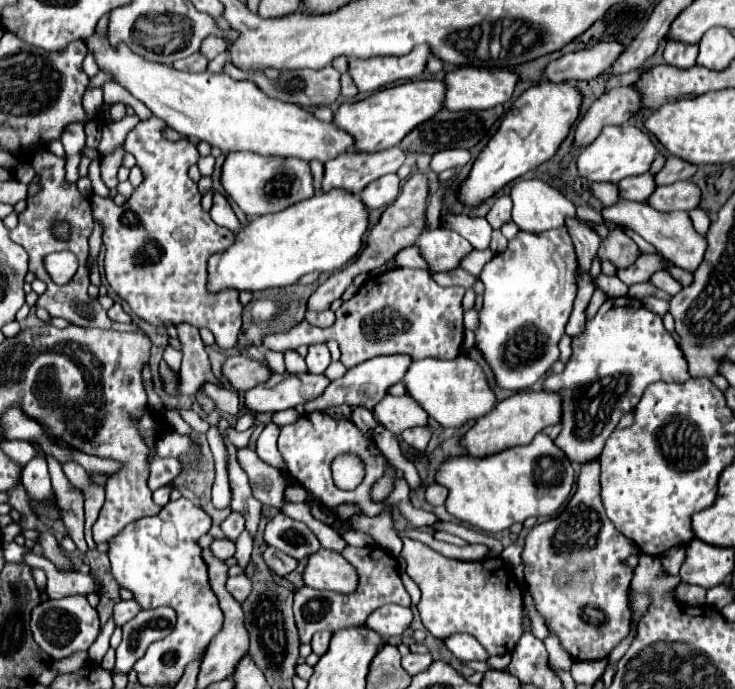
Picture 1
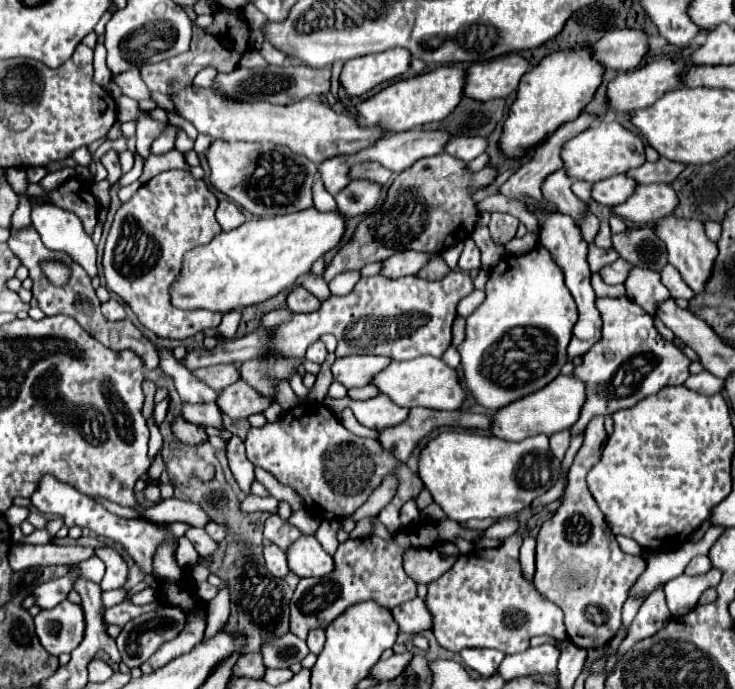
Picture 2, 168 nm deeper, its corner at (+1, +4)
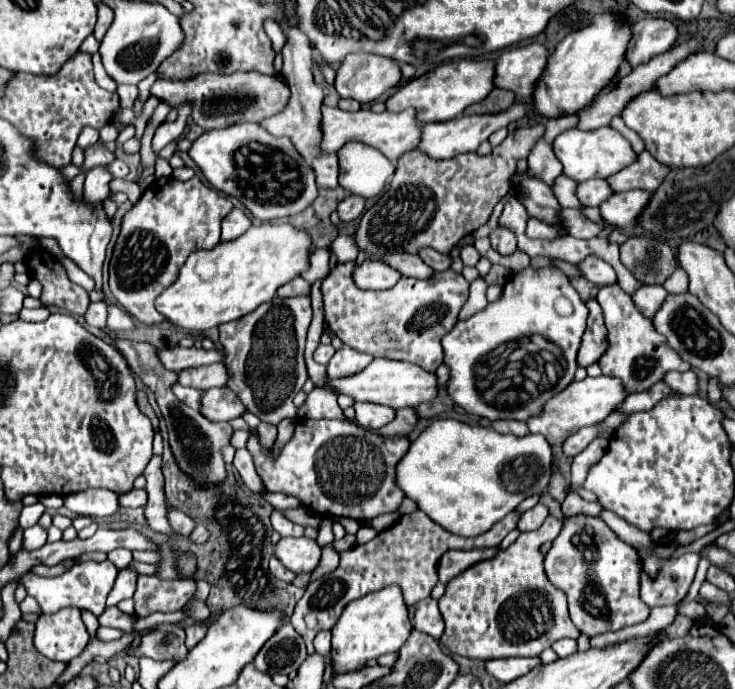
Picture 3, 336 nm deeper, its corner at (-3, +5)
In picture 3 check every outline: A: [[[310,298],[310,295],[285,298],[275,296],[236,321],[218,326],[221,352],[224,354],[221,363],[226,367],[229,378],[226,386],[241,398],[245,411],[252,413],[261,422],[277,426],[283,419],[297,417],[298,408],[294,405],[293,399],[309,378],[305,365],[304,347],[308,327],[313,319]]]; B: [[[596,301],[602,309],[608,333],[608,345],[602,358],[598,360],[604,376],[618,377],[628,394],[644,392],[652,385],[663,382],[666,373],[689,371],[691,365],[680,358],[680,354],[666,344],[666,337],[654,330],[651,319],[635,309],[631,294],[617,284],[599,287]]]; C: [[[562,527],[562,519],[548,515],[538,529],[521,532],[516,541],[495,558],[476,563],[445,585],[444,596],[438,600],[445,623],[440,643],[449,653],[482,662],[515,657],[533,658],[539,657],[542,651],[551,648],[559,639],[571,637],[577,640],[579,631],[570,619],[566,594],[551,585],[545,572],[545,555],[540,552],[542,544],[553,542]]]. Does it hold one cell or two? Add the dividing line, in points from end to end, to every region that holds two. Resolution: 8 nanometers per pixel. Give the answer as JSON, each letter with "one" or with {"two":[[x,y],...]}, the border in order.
{"A":"one","B":"one","C":"one"}

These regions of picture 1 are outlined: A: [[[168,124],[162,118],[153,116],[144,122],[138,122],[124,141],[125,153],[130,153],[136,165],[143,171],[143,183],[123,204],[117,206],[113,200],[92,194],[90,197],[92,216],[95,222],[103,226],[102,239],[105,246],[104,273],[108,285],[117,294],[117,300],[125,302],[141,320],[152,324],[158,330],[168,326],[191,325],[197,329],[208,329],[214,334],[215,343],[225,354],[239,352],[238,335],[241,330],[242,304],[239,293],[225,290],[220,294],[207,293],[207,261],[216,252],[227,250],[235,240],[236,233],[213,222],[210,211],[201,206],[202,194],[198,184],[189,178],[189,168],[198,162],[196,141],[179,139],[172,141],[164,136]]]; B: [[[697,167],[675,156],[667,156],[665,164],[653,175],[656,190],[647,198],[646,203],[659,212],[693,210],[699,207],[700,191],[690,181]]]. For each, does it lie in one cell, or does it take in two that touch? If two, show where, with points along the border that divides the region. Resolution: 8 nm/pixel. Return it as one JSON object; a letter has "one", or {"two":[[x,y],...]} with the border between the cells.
{"A":"one","B":{"two":[[689,180],[677,180],[656,187]]}}

